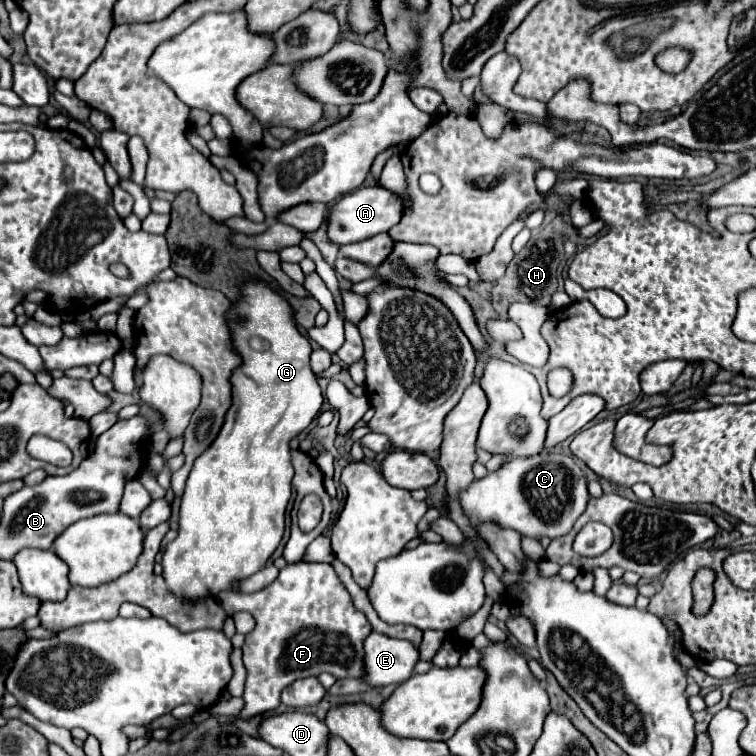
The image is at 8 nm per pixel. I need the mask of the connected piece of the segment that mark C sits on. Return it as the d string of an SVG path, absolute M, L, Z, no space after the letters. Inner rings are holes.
M541 452L537 456L513 458L499 470L489 472L485 478L473 480L465 492L461 492L461 510L475 530L475 538L485 542L477 532L477 526L491 522L499 528L517 530L523 536L541 540L543 536L555 540L565 536L575 520L585 512L589 502L587 480L573 456Z

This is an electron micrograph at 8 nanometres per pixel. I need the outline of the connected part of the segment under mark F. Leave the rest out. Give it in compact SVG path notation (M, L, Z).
M301 561L287 564L283 572L271 582L267 588L253 594L235 594L221 592L217 596L219 604L227 615L237 611L249 612L255 618L255 628L245 634L243 644L243 664L247 668L245 680L245 708L241 710L241 718L249 718L255 714L263 714L275 710L279 706L281 690L289 686L297 678L319 676L321 672L329 672L335 678L359 678L363 672L363 640L371 634L371 624L367 618L353 606L349 592L337 578L331 564Z

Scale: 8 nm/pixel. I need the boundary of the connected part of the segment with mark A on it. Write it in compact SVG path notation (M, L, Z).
M383 186L357 188L333 204L333 216L329 216L329 224L327 224L327 236L331 242L339 246L361 242L375 234L387 232L391 226L395 226L401 220L401 214L403 214L401 200L391 190Z

